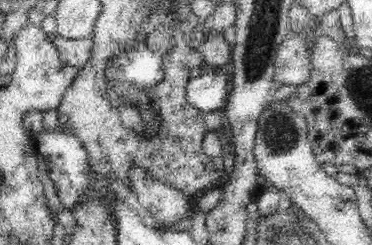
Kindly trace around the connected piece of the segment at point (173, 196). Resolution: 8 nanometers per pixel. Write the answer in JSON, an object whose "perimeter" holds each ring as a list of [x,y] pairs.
{"perimeter":[[[132,167],[130,174],[135,186],[132,193],[152,213],[158,228],[174,229],[174,221],[180,222],[184,213],[192,212],[190,198],[178,188],[150,179],[144,168]]]}

